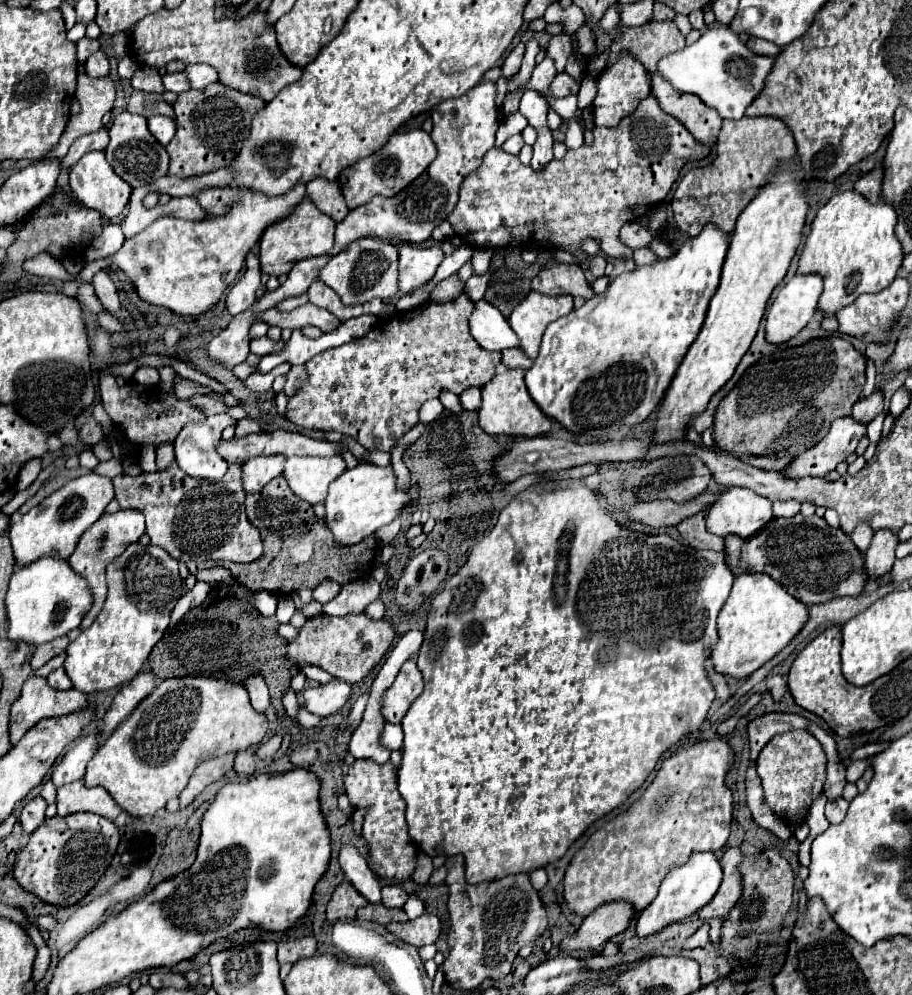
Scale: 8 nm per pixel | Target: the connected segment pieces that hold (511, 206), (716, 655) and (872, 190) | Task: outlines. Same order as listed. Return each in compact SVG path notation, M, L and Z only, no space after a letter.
M651 93L641 101L639 109L625 117L617 127L595 127L595 141L591 147L583 145L575 151L569 149L561 161L551 161L541 173L533 171L529 165L521 165L519 157L513 157L503 149L489 149L481 167L465 177L459 203L449 213L447 221L463 243L473 249L565 249L583 263L587 257L579 251L579 243L593 237L607 257L627 261L633 259L633 249L619 239L619 229L625 223L641 219L647 211L653 211L667 197L681 169L689 161L701 161L707 155L707 145L695 141L679 119L659 107Z
M761 573L737 575L731 595L727 597L719 619L719 643L711 653L717 673L735 679L747 679L753 671L771 661L803 629L809 619L807 605L797 601L787 589Z
M877 165L871 173L863 175L855 183L855 191L869 199L869 203L877 203L881 199L881 185L883 185L883 167Z

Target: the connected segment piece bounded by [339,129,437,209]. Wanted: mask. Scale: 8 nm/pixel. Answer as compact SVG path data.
M423 129L395 133L383 149L375 151L367 159L361 159L359 163L347 167L341 173L339 185L341 185L343 197L347 201L347 207L357 209L357 207L369 203L375 195L393 197L395 193L405 189L411 181L415 181L433 163L435 157L437 157L437 147L431 141L429 133L425 133Z

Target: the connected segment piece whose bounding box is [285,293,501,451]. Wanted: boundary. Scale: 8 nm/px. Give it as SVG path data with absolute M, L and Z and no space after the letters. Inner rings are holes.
M461 293L451 301L427 301L409 313L397 313L387 321L379 321L365 337L349 341L341 347L327 349L305 363L309 379L289 399L285 417L315 431L339 431L355 437L365 449L391 451L393 445L419 423L419 409L427 399L439 397L443 389L461 395L469 387L487 385L495 377L495 367L501 363L501 353L485 351L469 333L469 317L473 301Z

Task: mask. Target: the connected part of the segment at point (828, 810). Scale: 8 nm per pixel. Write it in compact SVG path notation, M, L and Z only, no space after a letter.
M843 797L829 799L827 801L827 807L825 807L825 815L827 815L829 823L839 823L841 819L845 819L847 807L849 807L849 801L845 801Z

